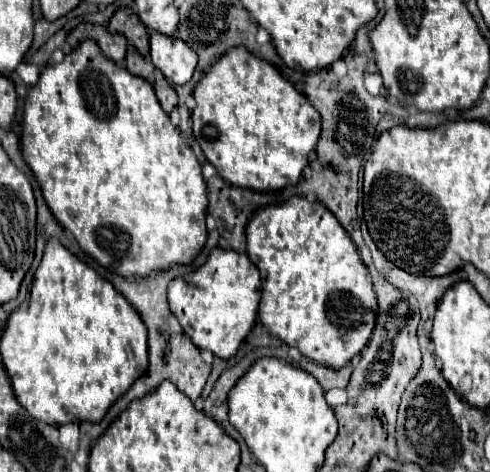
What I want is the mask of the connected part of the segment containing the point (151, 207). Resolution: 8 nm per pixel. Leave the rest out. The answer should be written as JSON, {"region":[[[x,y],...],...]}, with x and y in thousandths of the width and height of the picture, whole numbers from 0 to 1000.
{"region":[[[171,87],[159,104],[131,117],[127,133],[102,138],[82,155],[82,167],[69,184],[61,184],[53,218],[49,218],[49,273],[45,273],[45,333],[61,350],[73,371],[73,383],[86,396],[90,422],[118,464],[118,472],[139,485],[151,506],[163,515],[167,532],[188,540],[208,566],[237,574],[249,587],[286,583],[298,587],[318,574],[347,570],[351,561],[388,561],[408,528],[420,515],[420,439],[424,439],[424,409],[420,388],[412,375],[412,350],[384,303],[371,294],[363,269],[347,261],[347,248],[327,231],[314,189],[290,167],[273,163],[257,146],[241,142],[233,129],[216,125],[192,87]]]}

